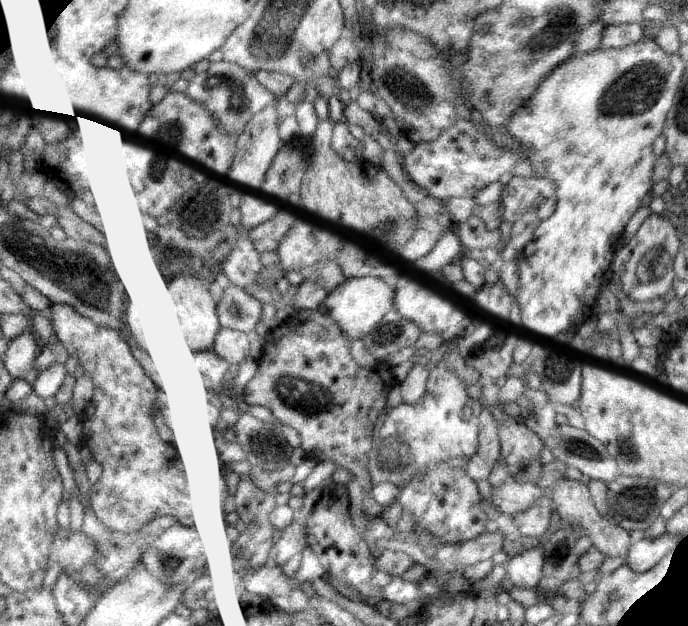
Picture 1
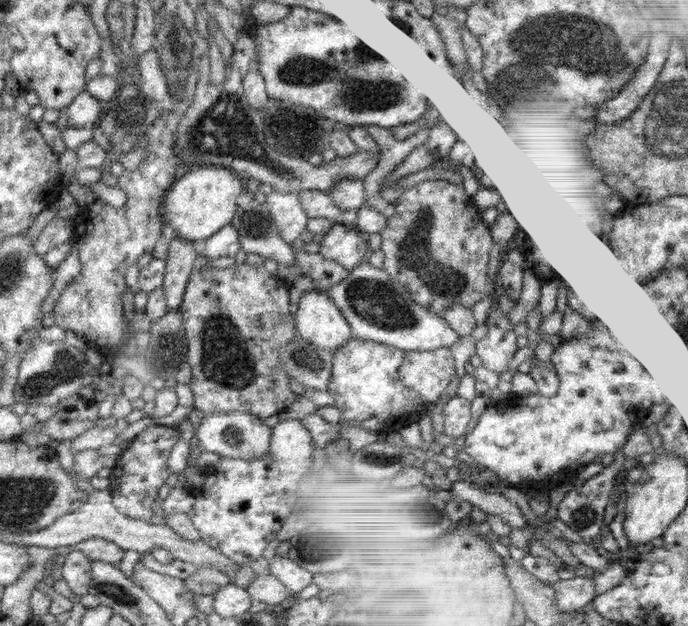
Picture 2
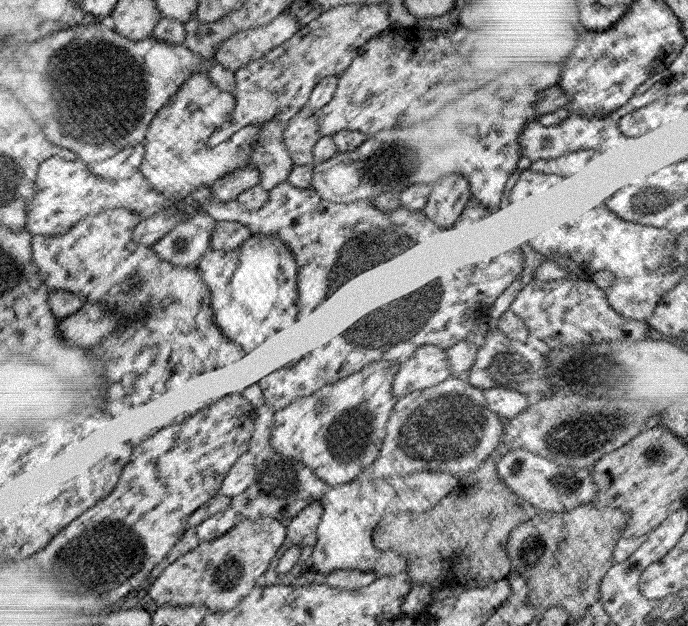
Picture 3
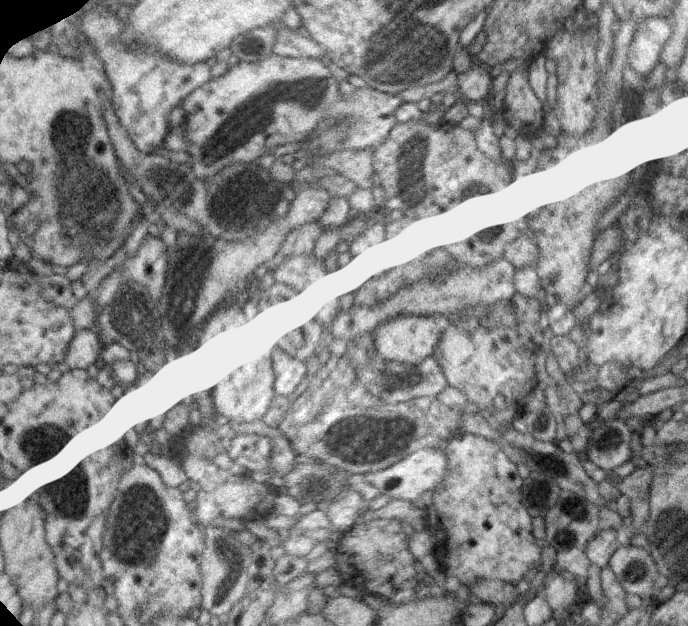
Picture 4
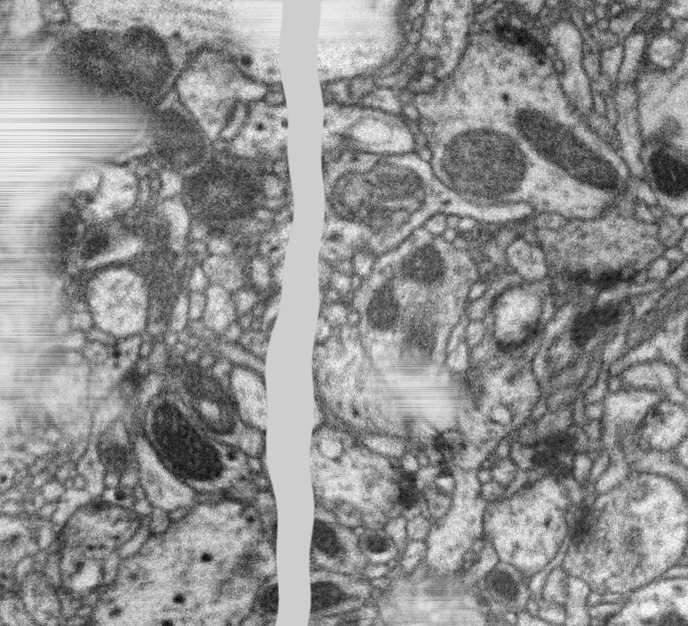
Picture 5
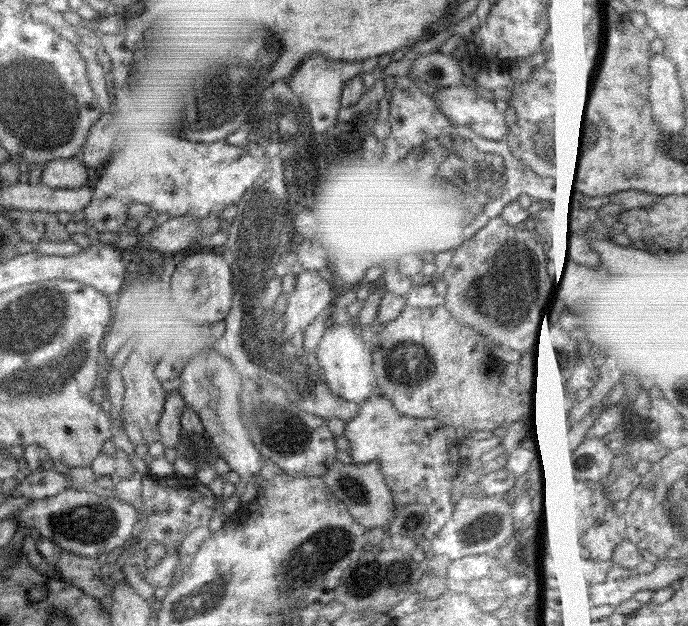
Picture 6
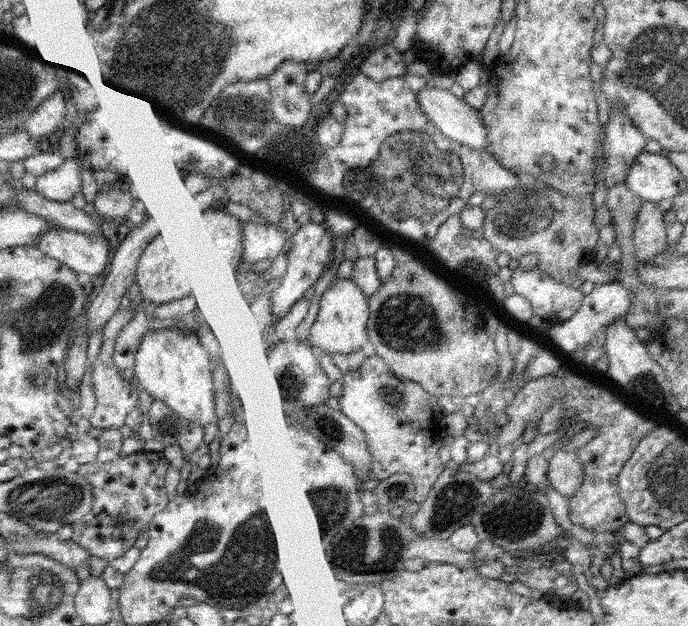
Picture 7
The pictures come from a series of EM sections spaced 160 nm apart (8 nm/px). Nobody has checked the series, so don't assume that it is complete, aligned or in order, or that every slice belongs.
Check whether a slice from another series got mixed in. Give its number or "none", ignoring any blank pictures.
3

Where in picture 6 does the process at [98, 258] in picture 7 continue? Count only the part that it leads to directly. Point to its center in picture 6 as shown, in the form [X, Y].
[101, 267]

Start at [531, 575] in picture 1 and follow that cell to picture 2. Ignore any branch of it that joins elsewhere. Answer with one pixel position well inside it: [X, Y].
[231, 601]

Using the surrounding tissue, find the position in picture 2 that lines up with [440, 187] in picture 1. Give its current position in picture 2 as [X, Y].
[502, 296]

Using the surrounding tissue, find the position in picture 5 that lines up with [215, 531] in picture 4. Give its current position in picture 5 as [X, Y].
[21, 416]

